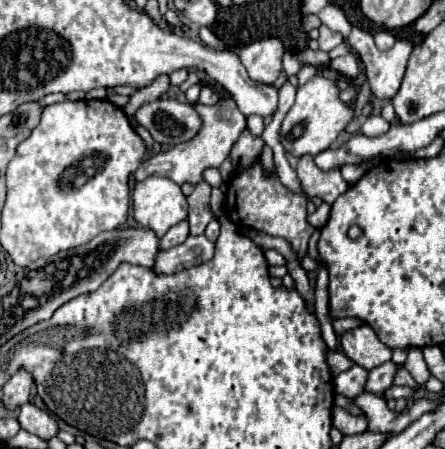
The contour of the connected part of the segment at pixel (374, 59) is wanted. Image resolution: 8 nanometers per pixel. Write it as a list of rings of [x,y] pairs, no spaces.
[[[352,28],[348,42],[366,64],[366,76],[374,96],[392,98],[400,88],[414,44],[408,40],[396,40],[390,50],[378,50],[372,36],[360,28]]]

